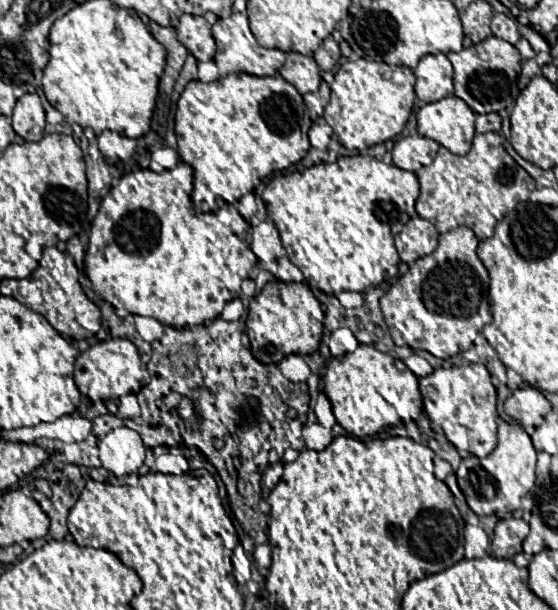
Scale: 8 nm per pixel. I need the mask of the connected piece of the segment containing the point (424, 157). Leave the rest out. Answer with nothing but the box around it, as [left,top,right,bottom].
[392,136,440,172]

